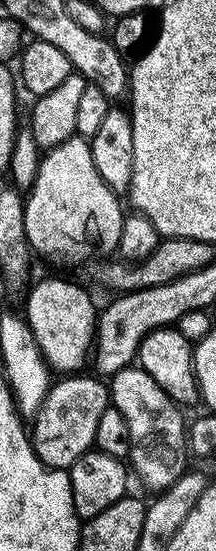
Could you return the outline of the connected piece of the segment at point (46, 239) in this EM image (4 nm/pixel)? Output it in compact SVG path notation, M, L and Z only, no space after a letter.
M78 137L66 139L40 158L35 184L26 192L23 208L27 243L38 256L41 254L47 259L60 259L63 263L87 263L90 259L102 260L114 256L119 249L125 214L125 208L119 203L122 203L120 196L115 195L105 181L101 181L101 173L97 173L97 165L93 165L90 142Z

